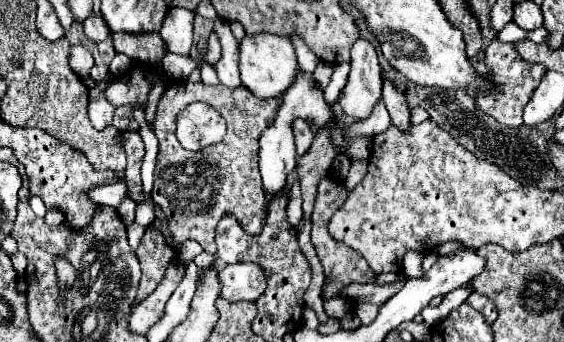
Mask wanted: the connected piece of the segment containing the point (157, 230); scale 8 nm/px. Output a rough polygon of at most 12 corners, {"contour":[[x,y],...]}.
{"contour":[[159,206],[135,256],[143,272],[135,304],[157,288],[177,250]]}

